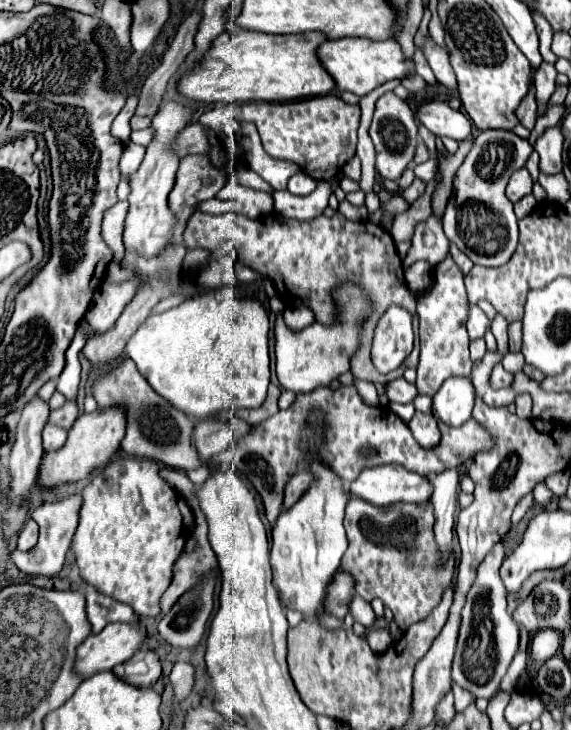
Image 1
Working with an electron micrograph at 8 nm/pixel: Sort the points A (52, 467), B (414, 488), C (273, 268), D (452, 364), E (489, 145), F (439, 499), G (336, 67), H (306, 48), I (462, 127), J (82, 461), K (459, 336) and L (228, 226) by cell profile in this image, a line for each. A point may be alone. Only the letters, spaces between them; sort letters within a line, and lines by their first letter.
A J
B
C L
D K
E
F
G
H
I

